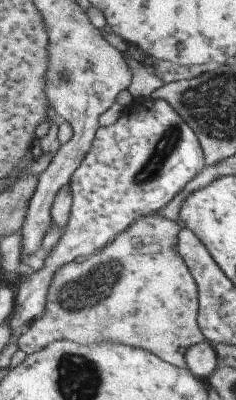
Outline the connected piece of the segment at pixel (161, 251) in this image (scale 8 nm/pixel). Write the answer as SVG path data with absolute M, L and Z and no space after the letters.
M159 212L137 219L127 231L109 243L99 255L87 258L82 263L70 262L63 265L47 295L47 311L39 320L34 320L19 341L19 350L26 356L47 349L55 341L73 341L79 345L93 345L105 341L125 341L119 345L137 345L149 352L157 353L165 362L176 367L188 367L186 354L193 345L205 342L198 323L200 293L197 281L189 270L179 250L181 227L175 221L161 217Z

